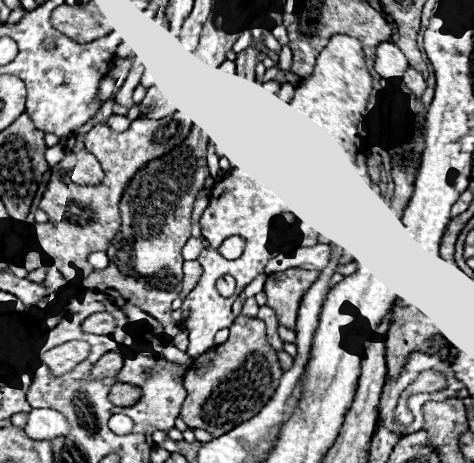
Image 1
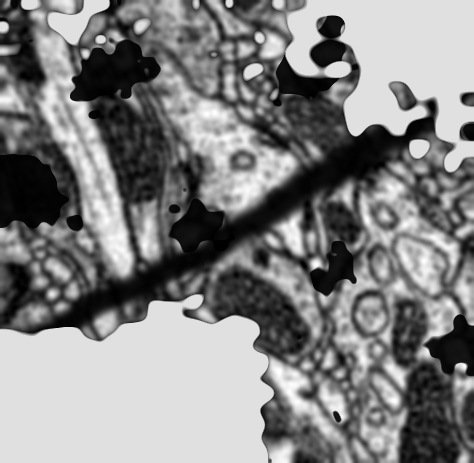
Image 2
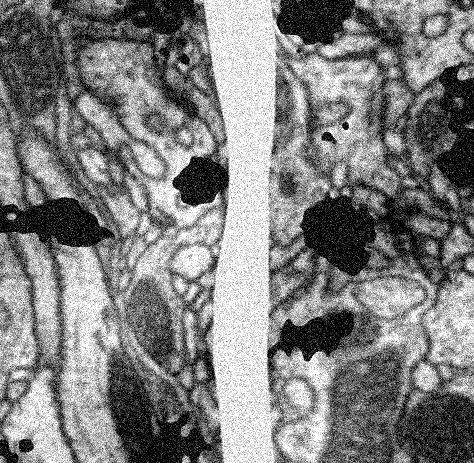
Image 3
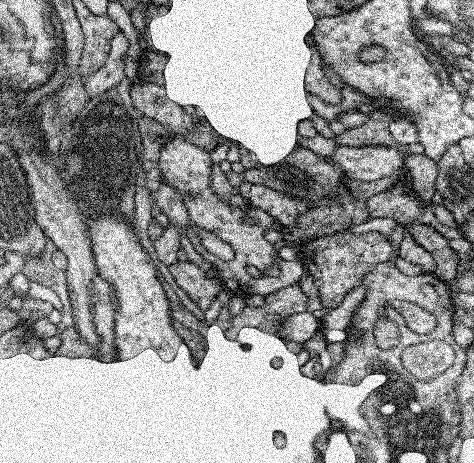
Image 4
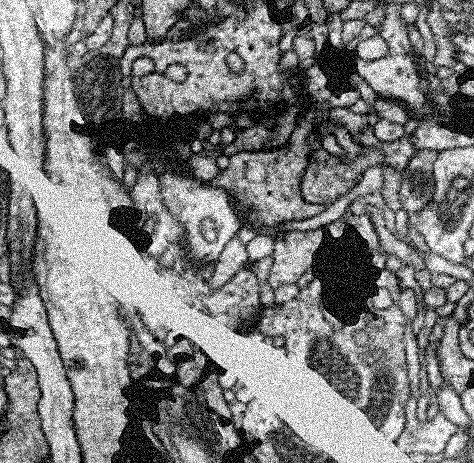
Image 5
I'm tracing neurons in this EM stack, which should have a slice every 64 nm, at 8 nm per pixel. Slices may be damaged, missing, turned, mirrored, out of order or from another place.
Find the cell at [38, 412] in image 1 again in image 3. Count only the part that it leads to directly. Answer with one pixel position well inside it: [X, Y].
[427, 378]

